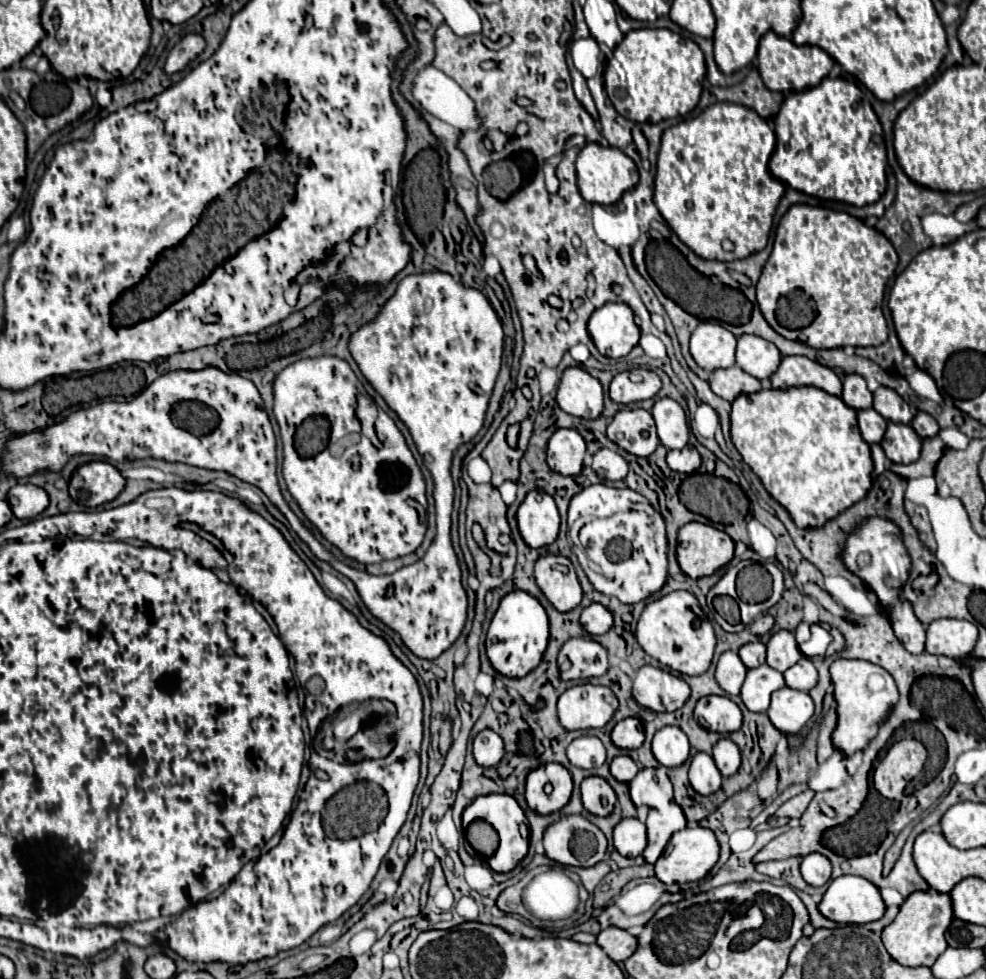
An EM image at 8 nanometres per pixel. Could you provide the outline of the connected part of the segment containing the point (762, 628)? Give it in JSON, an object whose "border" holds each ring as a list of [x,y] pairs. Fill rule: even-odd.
{"border":[[[764,613],[764,615],[760,615],[760,617],[750,625],[750,631],[752,631],[752,635],[764,635],[764,633],[768,633],[768,631],[770,631],[770,627],[772,627],[772,625],[774,625],[772,615]]]}

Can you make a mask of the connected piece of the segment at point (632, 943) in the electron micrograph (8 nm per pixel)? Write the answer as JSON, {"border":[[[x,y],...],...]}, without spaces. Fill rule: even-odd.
{"border":[[[608,927],[608,929],[602,929],[598,935],[596,935],[596,943],[604,949],[604,953],[620,963],[620,961],[626,961],[638,947],[636,943],[636,937],[630,935],[628,931],[624,929],[618,929],[618,927]]]}

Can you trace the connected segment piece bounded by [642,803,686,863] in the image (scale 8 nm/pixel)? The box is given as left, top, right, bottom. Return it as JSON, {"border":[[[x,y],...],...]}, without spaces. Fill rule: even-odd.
{"border":[[[670,803],[670,807],[664,811],[650,809],[646,827],[648,827],[648,845],[642,853],[642,857],[648,863],[656,863],[656,859],[662,855],[666,843],[670,841],[672,833],[686,827],[686,817],[684,817],[684,811],[680,809],[680,805]]]}

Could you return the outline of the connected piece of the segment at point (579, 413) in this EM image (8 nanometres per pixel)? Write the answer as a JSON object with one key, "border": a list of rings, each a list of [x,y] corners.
{"border":[[[576,365],[564,369],[556,395],[562,411],[580,419],[596,419],[604,409],[602,401],[602,385],[596,377]]]}

